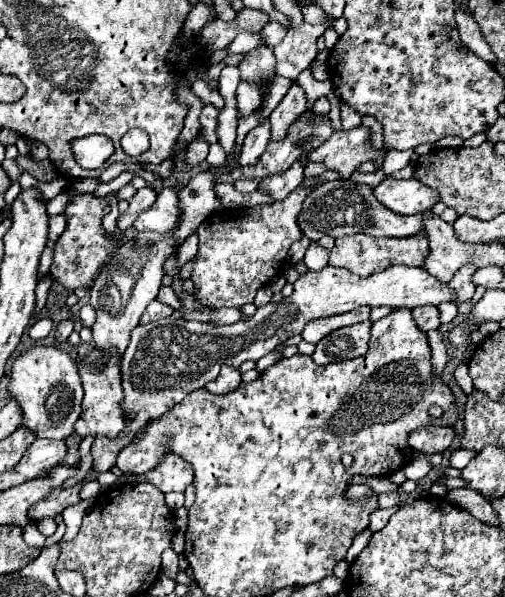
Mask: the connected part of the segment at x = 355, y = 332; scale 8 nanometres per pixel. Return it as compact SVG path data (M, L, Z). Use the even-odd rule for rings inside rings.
M367 320L327 334L315 346L315 352L311 356L313 362L325 366L325 364L363 356L365 350L369 348L369 330L371 330L371 322Z

